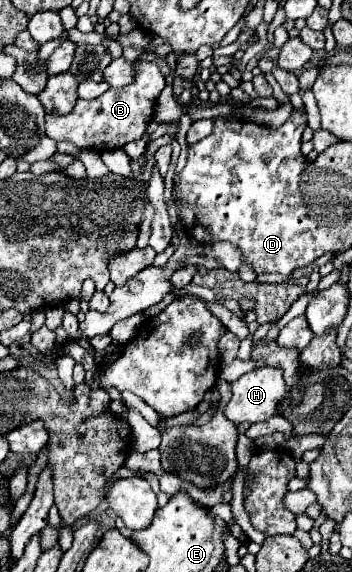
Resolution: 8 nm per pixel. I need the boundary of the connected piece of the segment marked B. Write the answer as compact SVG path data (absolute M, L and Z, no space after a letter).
M137 61L137 77L133 85L109 89L97 99L79 99L71 113L57 115L45 113L45 133L55 141L71 141L79 149L109 151L119 149L129 141L139 139L155 113L155 103L165 87L165 75L155 61Z

